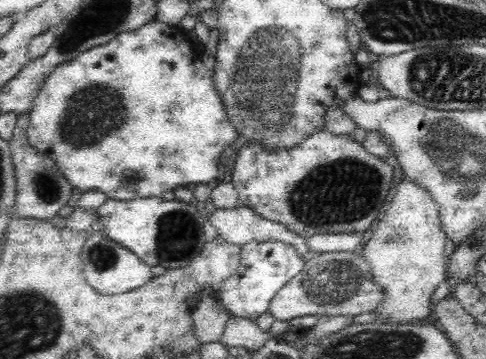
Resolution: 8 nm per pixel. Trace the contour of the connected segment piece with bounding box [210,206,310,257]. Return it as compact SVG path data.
M244 206L233 210L218 209L211 215L210 222L218 231L219 238L242 247L252 240L276 240L296 248L300 257L310 256L307 240L292 233L284 225L258 217L254 210Z

